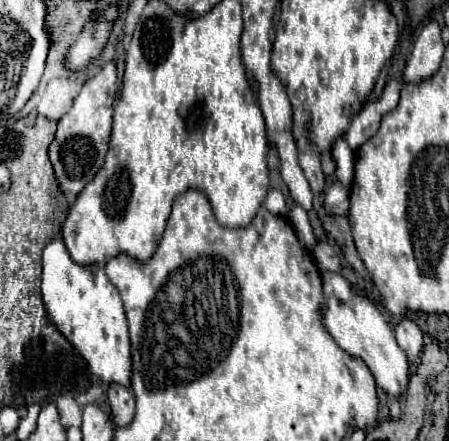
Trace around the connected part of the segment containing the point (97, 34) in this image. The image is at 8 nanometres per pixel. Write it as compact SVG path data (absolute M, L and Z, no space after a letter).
M113 4L103 14L103 18L97 18L89 26L85 26L85 30L79 34L77 42L69 48L69 54L67 54L67 68L69 70L83 70L89 64L89 60L93 60L101 54L101 50L103 50L103 46L107 44L107 38L109 38L111 22L117 16L119 16L119 10Z

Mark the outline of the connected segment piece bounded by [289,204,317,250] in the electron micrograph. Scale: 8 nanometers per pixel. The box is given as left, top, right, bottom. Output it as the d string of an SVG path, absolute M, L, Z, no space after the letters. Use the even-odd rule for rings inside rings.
M295 204L295 206L289 210L289 218L291 218L293 226L295 226L297 238L299 238L309 250L313 250L315 244L317 244L317 240L315 240L315 236L313 236L313 230L311 230L311 224L309 224L309 218L307 218L307 212L305 212L301 206Z

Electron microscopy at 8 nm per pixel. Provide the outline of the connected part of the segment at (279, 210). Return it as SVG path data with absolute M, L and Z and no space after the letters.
M269 190L265 196L265 208L277 216L287 216L287 206L285 206L285 198L279 190Z

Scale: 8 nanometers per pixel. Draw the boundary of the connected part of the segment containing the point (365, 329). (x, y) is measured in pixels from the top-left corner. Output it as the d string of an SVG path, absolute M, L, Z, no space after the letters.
M325 272L323 274L323 294L327 308L323 310L323 324L329 330L329 334L335 338L335 342L351 356L361 358L379 388L383 388L391 396L401 396L409 388L409 360L405 352L395 342L395 332L387 326L383 314L375 308L373 302L367 298L355 296L351 292L349 282L337 274L337 272Z

